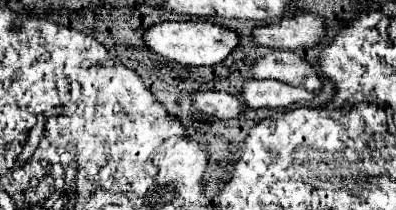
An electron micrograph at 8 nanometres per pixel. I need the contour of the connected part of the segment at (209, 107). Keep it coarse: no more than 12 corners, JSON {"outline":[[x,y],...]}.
{"outline":[[219,91],[197,93],[201,113],[235,119],[245,111],[237,97]]}

